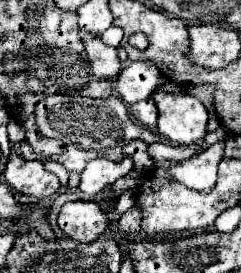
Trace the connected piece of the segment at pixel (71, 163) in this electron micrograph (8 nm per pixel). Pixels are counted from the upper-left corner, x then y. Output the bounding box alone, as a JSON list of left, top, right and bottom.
[34,94,158,186]

